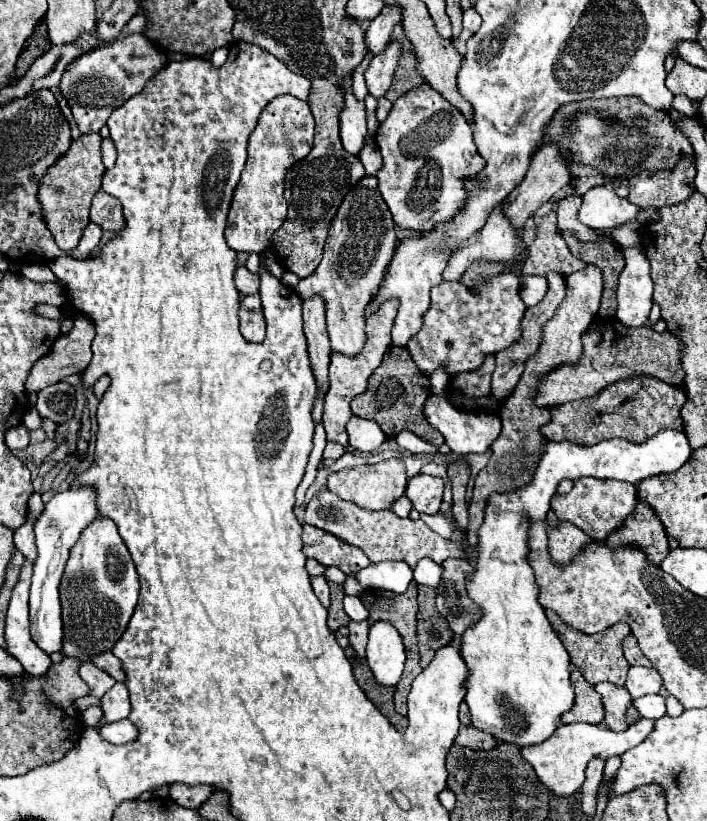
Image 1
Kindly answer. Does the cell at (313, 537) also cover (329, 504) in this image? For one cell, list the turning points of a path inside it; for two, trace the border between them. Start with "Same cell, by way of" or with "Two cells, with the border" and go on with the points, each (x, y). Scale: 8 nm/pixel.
Two cells, with the border (304, 523), (316, 526), (320, 530), (333, 534), (336, 538), (346, 542), (346, 544), (360, 548), (371, 560), (371, 563)

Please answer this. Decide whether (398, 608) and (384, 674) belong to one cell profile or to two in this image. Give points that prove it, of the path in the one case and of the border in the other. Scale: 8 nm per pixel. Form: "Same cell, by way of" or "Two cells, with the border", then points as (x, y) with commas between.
Two cells, with the border (371, 623), (377, 621), (391, 622), (402, 637), (407, 658), (405, 659), (405, 668), (401, 680), (395, 687)

